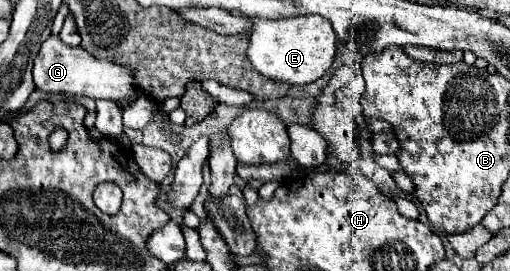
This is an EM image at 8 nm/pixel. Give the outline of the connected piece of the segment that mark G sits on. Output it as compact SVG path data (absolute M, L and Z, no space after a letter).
M58 36L48 38L42 46L40 52L34 60L34 86L36 90L42 90L46 94L60 94L64 98L72 96L72 98L108 98L114 102L132 102L136 100L140 94L134 86L134 78L132 78L132 70L128 66L118 66L114 62L106 62L106 60L96 60L92 54L86 54L86 50L78 48L70 48L66 44L62 44L62 40Z

